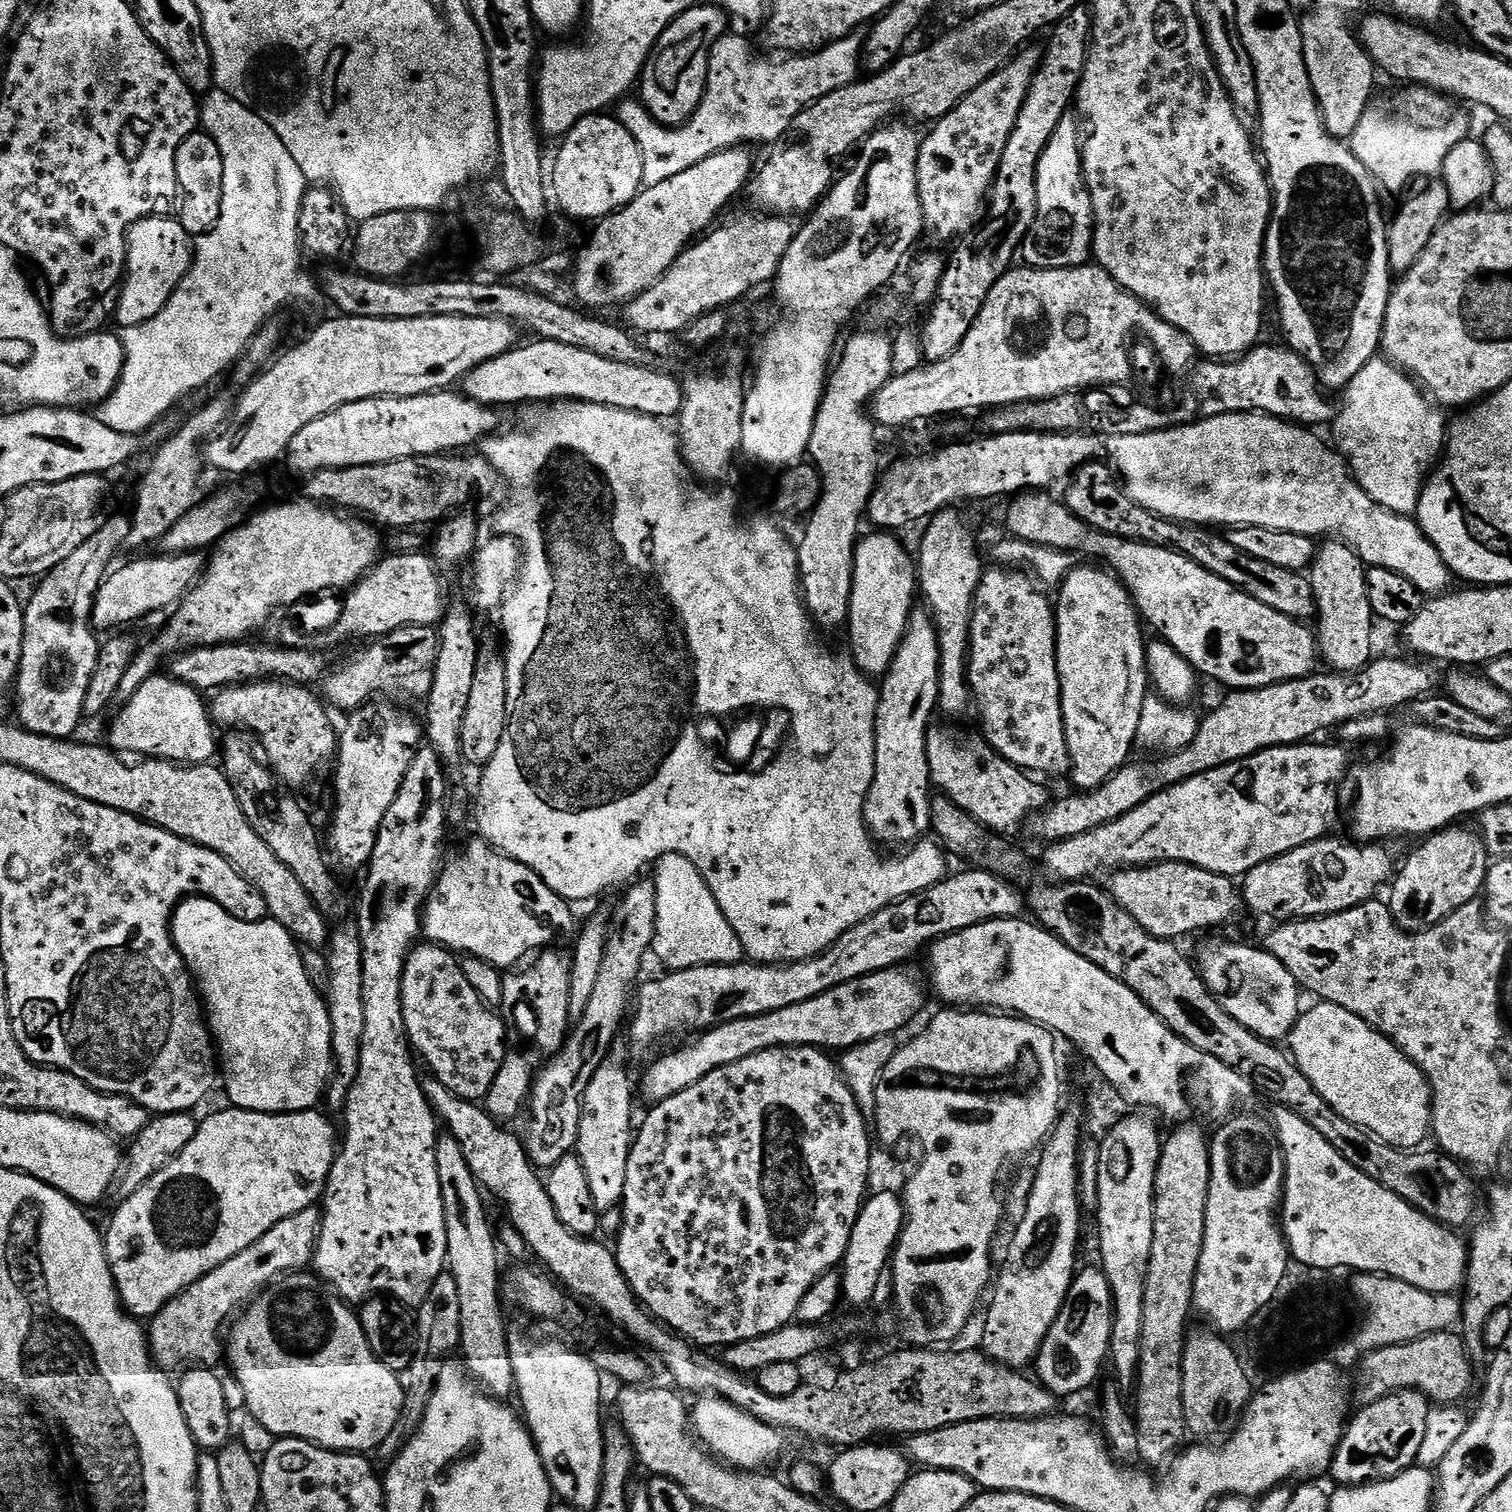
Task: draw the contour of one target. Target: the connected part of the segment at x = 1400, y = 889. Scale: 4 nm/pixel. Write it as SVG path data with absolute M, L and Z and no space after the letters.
M1464 826L1441 830L1427 837L1423 841L1424 848L1414 849L1408 861L1401 868L1399 865L1390 884L1390 907L1392 917L1404 931L1423 932L1425 928L1433 928L1454 914L1454 910L1481 895L1490 867L1488 847L1479 831L1467 832L1460 827Z

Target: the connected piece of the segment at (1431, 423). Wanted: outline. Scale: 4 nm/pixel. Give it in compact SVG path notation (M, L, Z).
M1384 358L1369 362L1348 385L1346 395L1342 455L1353 476L1374 502L1400 516L1411 517L1426 477L1433 471L1432 456L1439 457L1446 448L1445 413L1429 403L1417 381Z

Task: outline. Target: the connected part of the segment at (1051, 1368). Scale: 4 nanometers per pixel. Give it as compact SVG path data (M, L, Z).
M1081 1267L1077 1271L1062 1310L1034 1357L1035 1375L1039 1383L1057 1398L1086 1391L1099 1378L1100 1367L1106 1364L1110 1356L1112 1291L1103 1267L1095 1267Z

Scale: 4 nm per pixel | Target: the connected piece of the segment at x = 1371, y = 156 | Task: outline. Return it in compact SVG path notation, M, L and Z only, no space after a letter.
M1369 114L1362 118L1350 147L1370 175L1385 189L1388 187L1392 192L1400 192L1415 176L1439 173L1445 167L1448 155L1457 151L1467 136L1468 120L1459 114L1453 115L1443 126L1425 126L1414 124L1407 118L1395 120L1392 116Z

